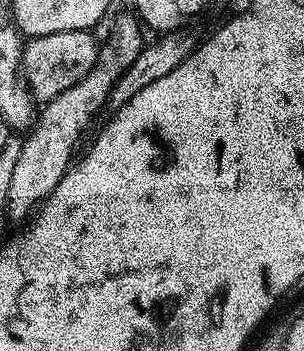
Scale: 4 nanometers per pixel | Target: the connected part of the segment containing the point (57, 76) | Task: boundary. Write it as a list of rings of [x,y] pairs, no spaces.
[[[88,30],[32,36],[23,49],[21,71],[32,96],[41,103],[71,88],[92,68],[98,55],[99,43]]]

